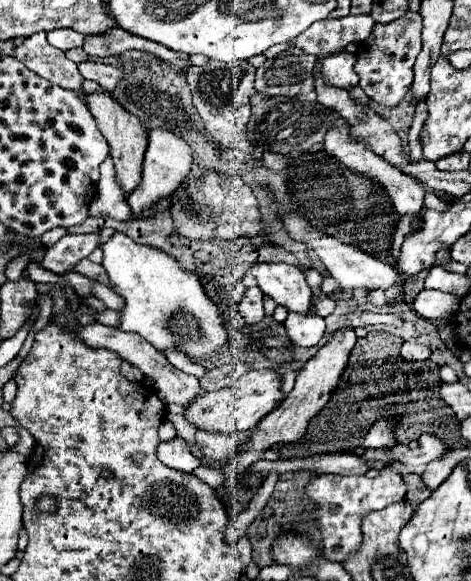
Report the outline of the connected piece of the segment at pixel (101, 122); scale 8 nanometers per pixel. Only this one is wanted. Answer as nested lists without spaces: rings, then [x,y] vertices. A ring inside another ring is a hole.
[[[89,94],[89,110],[93,118],[97,120],[99,132],[105,136],[109,148],[111,148],[111,158],[115,164],[115,180],[125,192],[125,198],[139,186],[141,182],[141,164],[143,164],[143,154],[147,150],[147,130],[141,126],[141,122],[123,110],[111,94]]]

